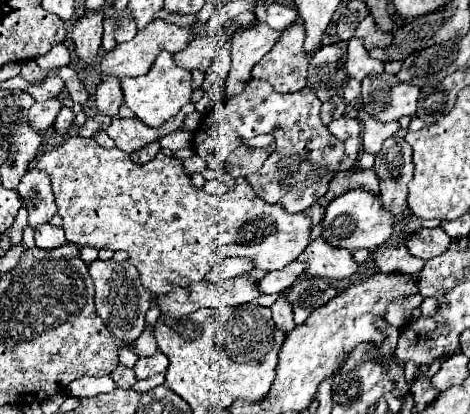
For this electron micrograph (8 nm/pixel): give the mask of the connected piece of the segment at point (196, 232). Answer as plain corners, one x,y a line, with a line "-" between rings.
72,135
42,153
36,167
50,177
58,215
64,219
62,229
66,231
66,239
78,247
112,251
126,249
130,263
138,269
140,281
152,297
168,291
170,285
186,287
188,283
202,281
204,275
226,257
246,257
254,261
256,269
264,271
282,269
284,265
296,261
310,243
310,221
306,215
292,215
280,205
262,201
246,181
236,183
222,197
208,195
204,189
192,187
190,177
184,175
182,163
164,153
158,153
144,165
138,165
118,147
104,149
94,139

